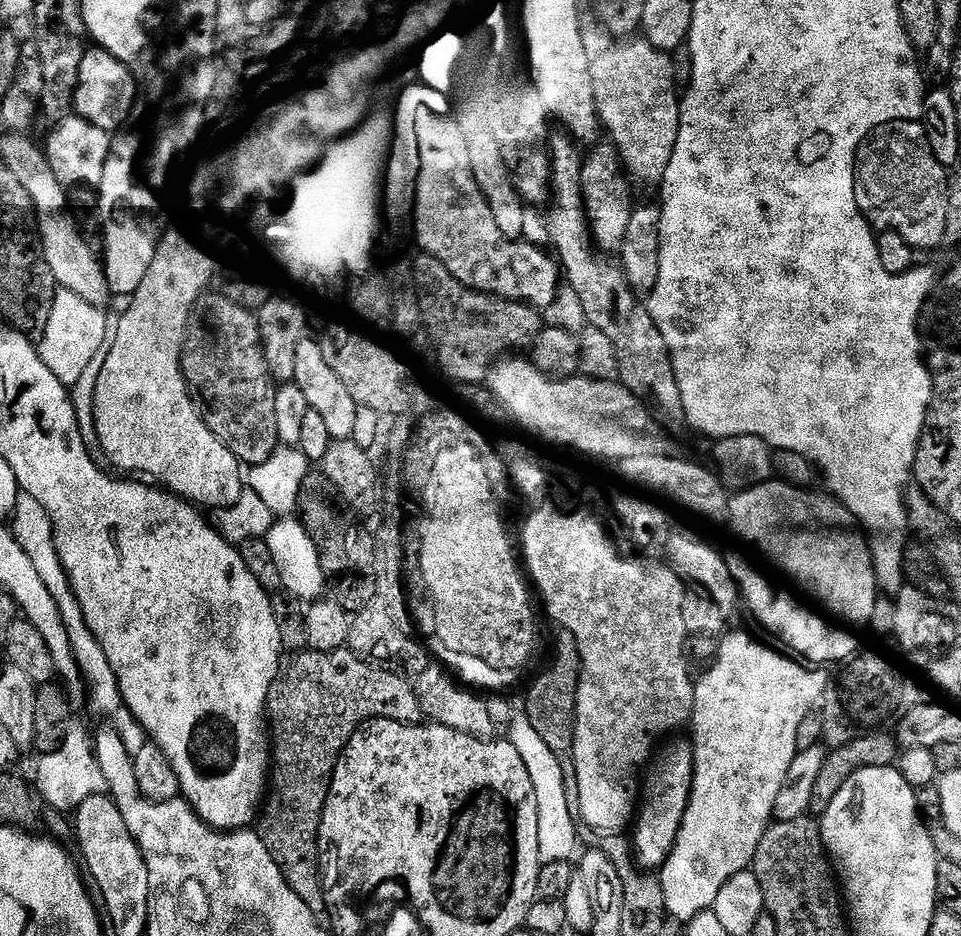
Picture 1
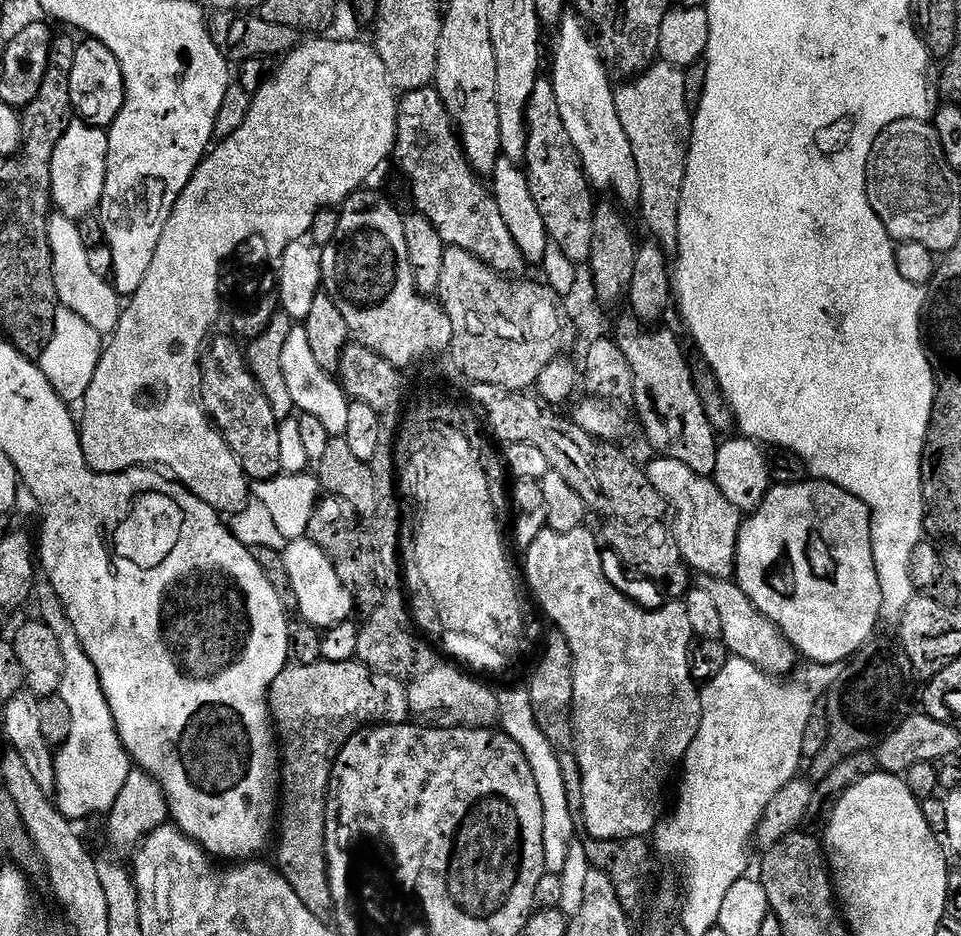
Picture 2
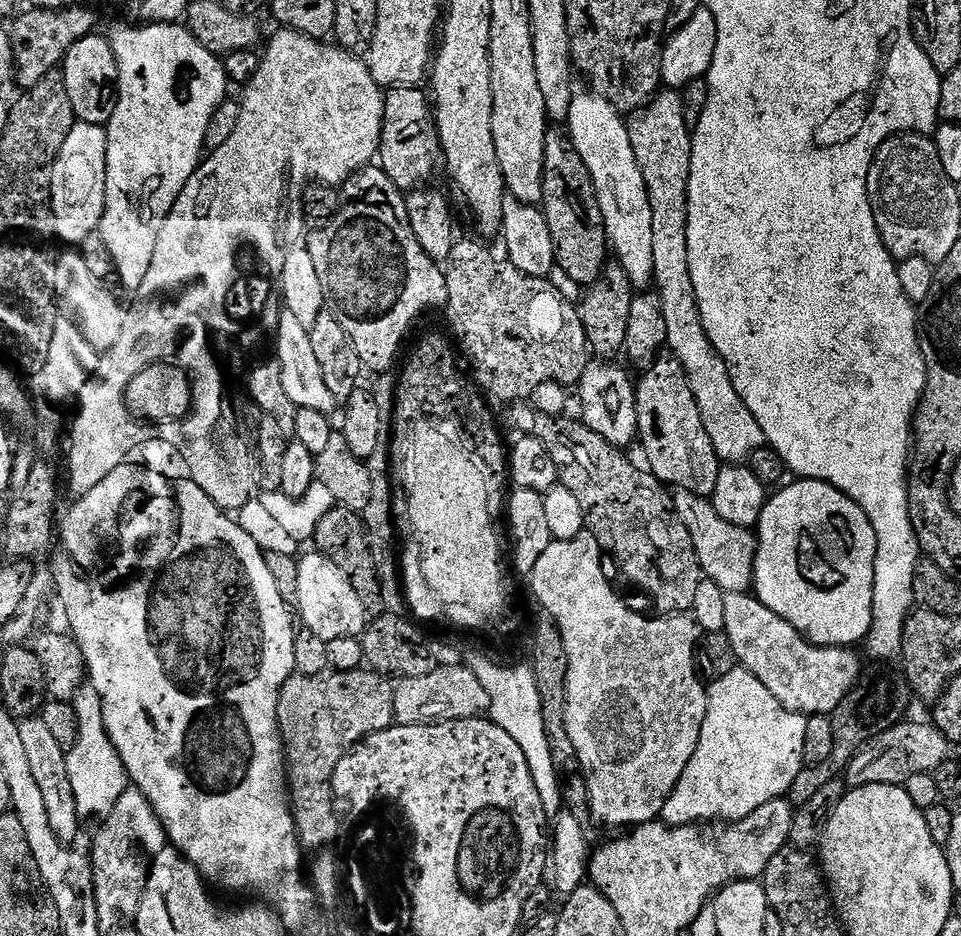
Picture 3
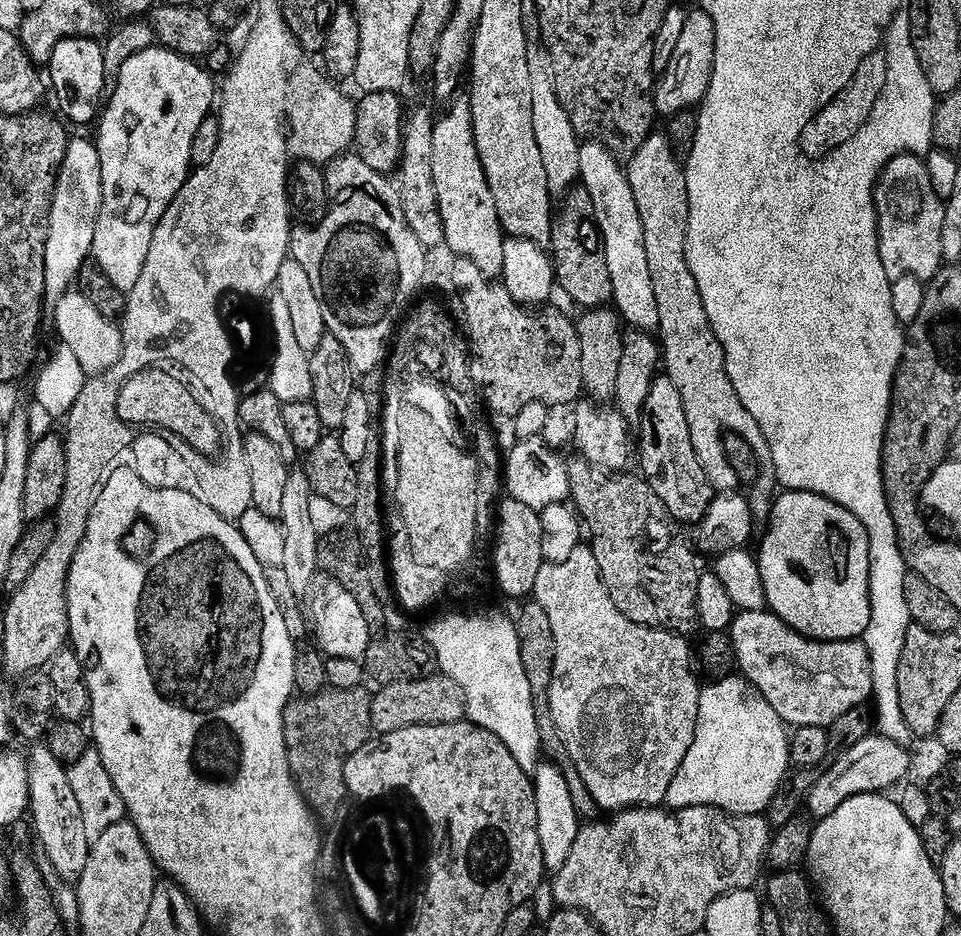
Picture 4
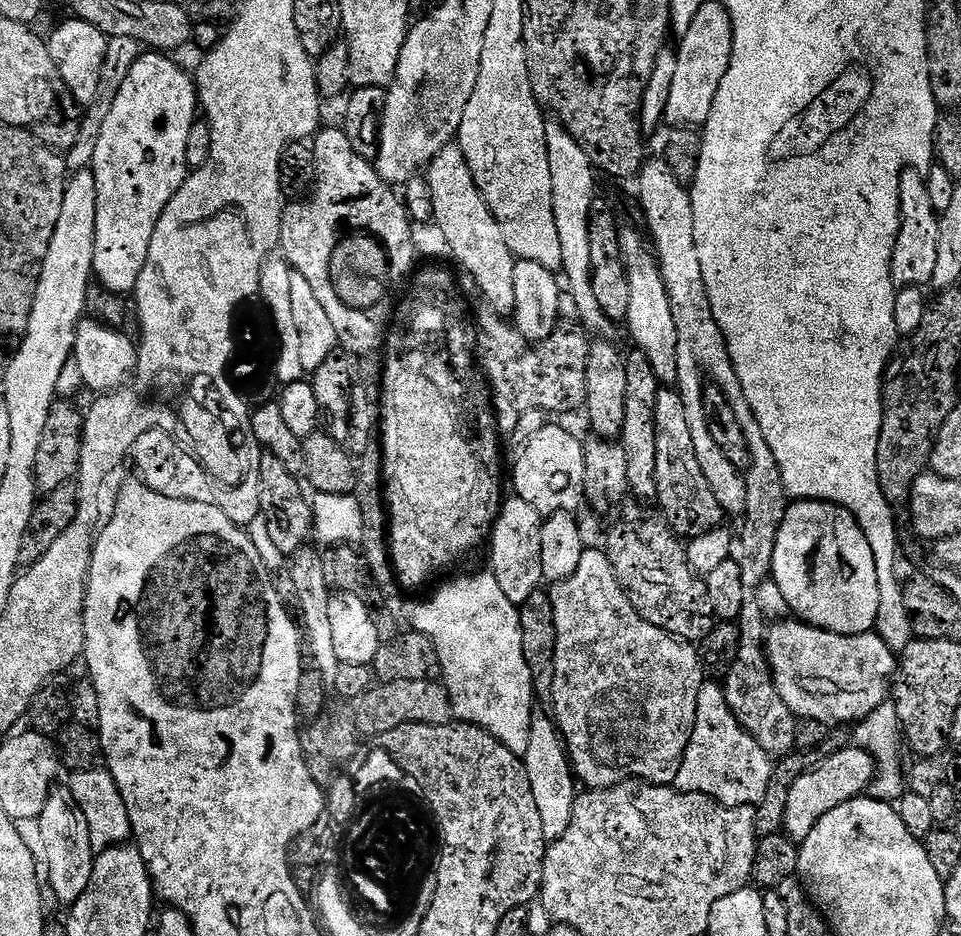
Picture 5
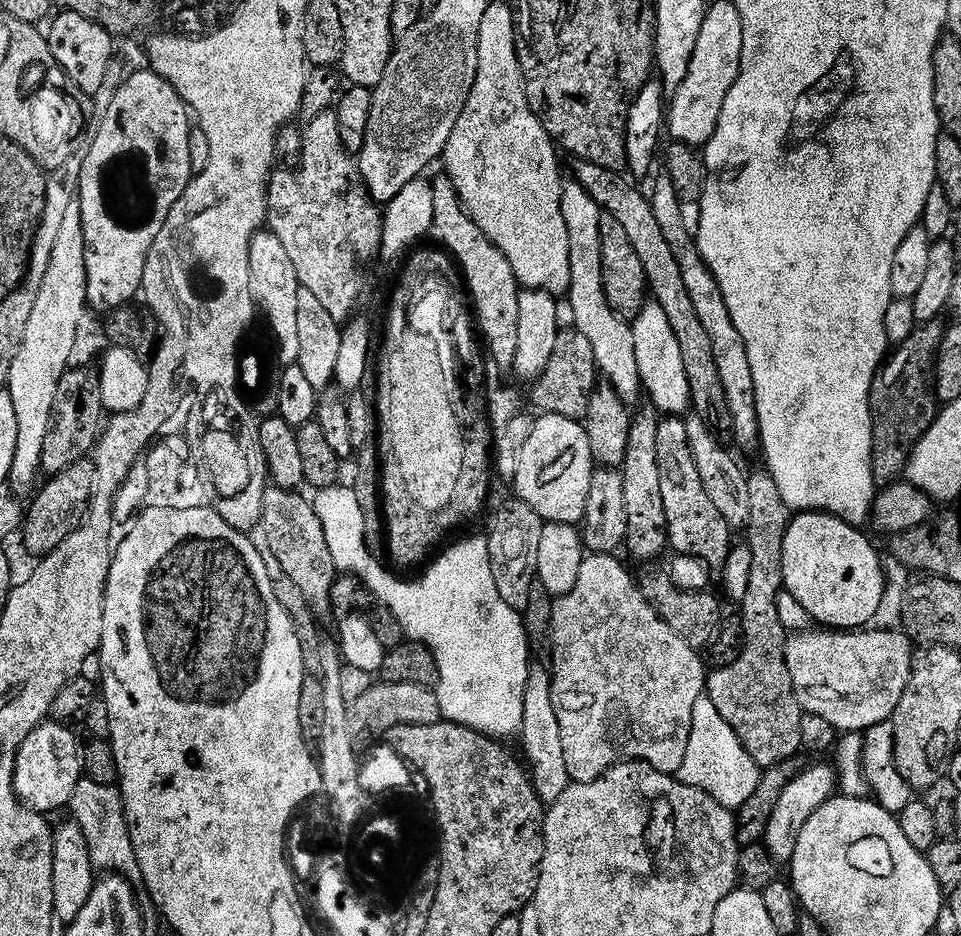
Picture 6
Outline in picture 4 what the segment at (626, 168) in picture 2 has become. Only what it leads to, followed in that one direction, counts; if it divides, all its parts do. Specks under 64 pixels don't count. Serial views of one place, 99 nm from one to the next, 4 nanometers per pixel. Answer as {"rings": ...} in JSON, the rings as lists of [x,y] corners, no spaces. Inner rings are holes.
{"rings":[[[587,142],[580,145],[579,170],[583,187],[601,207],[602,235],[612,275],[615,307],[629,325],[637,324],[640,327],[637,329],[659,329],[659,306],[655,300],[655,286],[652,285],[652,270],[648,265],[642,214],[637,204],[641,193],[635,186],[636,175],[632,172],[629,175],[625,171],[623,173],[617,160],[604,145]]]}

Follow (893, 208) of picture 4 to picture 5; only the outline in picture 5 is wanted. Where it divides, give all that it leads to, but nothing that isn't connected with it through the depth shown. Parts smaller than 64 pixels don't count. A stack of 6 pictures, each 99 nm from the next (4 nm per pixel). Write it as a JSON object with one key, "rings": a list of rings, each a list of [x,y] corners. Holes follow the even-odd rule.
{"rings":[[[909,170],[900,176],[900,233],[892,255],[892,281],[896,289],[924,288],[931,285],[934,265],[938,263],[940,216],[930,202],[928,181],[919,171]]]}

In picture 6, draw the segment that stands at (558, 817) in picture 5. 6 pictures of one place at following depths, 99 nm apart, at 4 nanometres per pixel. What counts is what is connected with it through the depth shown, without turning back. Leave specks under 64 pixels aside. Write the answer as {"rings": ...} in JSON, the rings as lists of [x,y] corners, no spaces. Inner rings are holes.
{"rings":[[[533,665],[528,672],[526,697],[523,699],[521,738],[530,760],[528,761],[530,779],[535,786],[536,793],[546,806],[551,806],[565,793],[571,780],[566,768],[558,716],[554,713],[551,671],[545,665]]]}

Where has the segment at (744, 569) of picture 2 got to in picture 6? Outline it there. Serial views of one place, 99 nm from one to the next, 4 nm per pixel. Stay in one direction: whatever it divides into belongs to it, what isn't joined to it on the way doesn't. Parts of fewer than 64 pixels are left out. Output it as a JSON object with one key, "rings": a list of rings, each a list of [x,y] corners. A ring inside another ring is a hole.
{"rings":[[[802,512],[788,523],[782,546],[783,591],[792,594],[825,629],[863,629],[871,625],[868,623],[884,600],[884,568],[875,546],[864,534],[828,512]]]}

